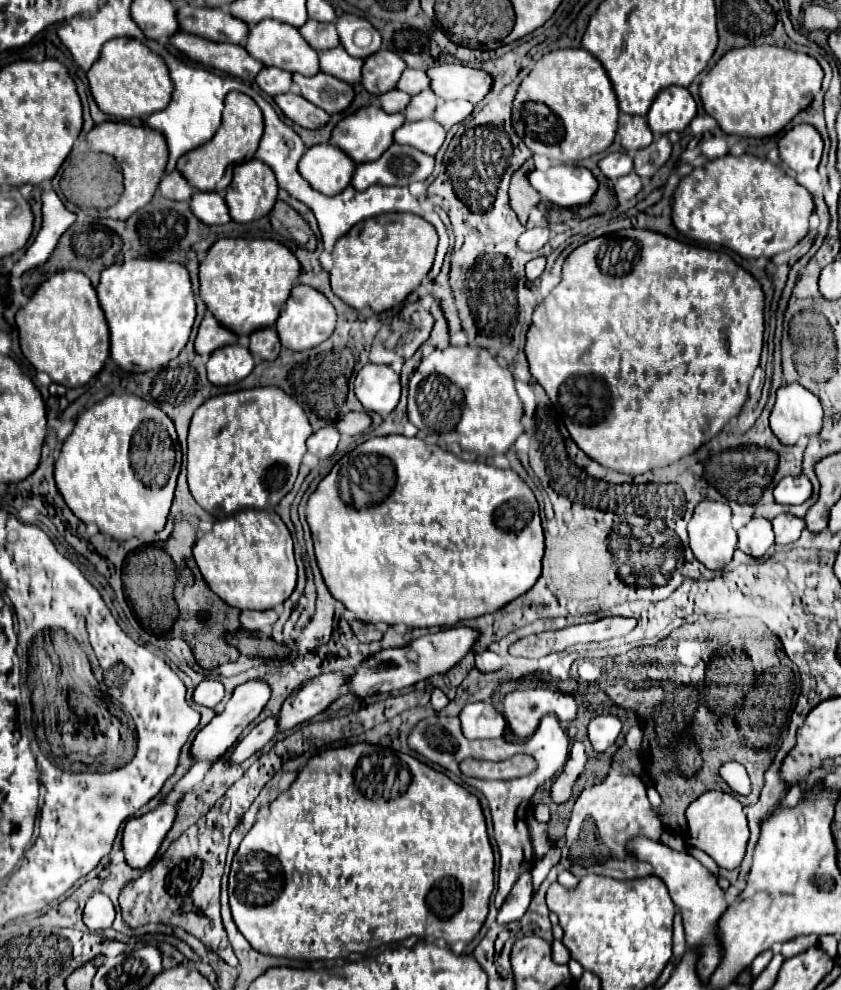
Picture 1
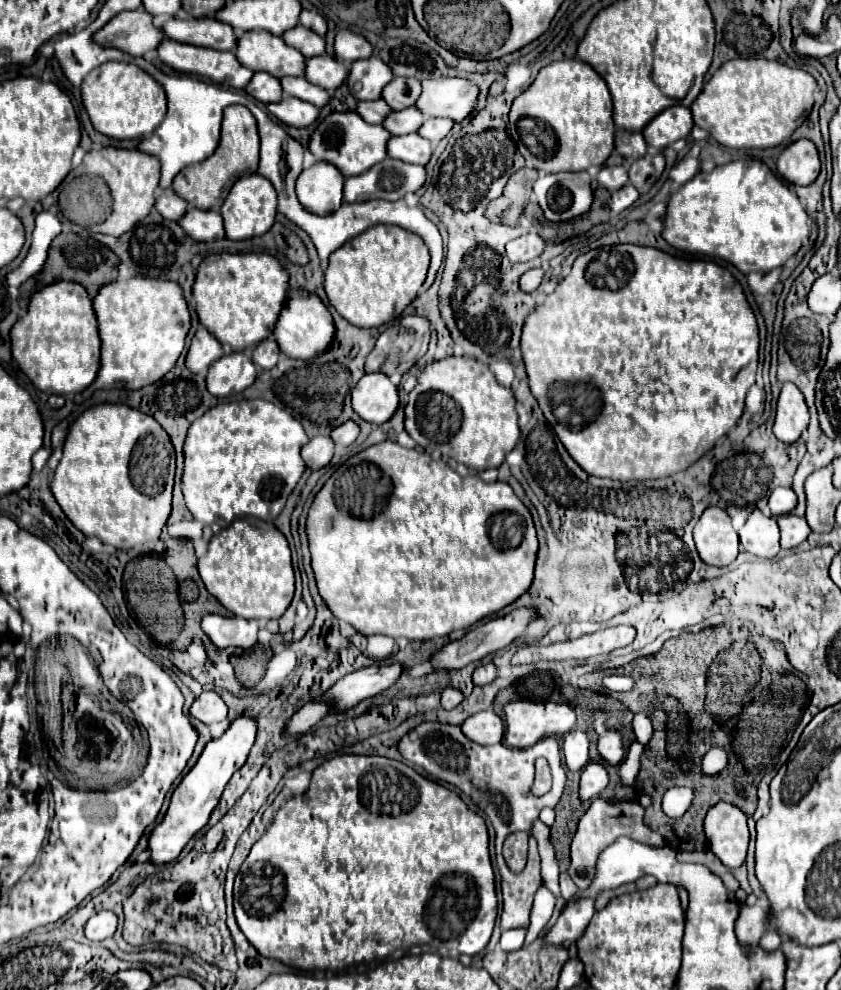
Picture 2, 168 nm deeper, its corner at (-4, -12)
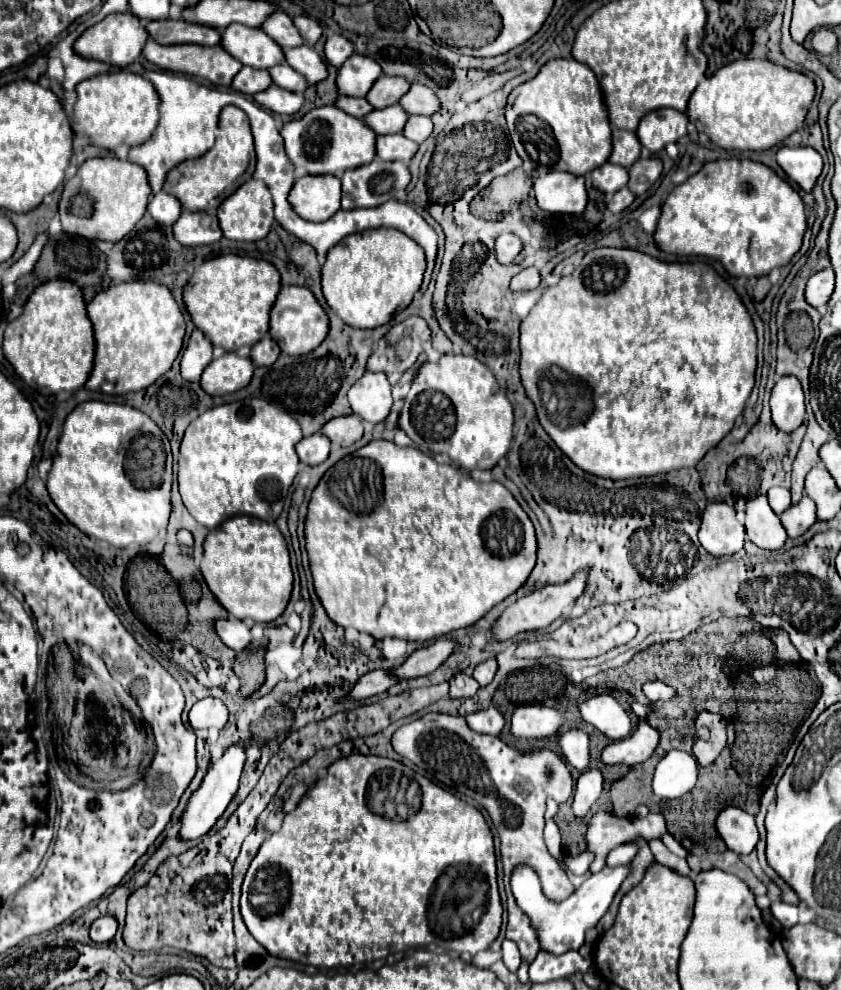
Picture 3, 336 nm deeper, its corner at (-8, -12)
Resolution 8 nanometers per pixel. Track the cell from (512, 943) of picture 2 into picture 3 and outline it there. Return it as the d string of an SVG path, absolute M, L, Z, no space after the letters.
M503 940L503 962L507 964L507 968L511 968L511 972L517 972L521 964L521 954L513 940Z

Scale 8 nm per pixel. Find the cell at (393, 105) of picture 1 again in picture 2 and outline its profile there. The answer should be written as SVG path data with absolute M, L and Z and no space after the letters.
M373 100L373 102L359 102L357 108L359 116L363 116L363 120L367 120L369 124L381 124L383 118L391 112L391 108L383 102L383 100Z

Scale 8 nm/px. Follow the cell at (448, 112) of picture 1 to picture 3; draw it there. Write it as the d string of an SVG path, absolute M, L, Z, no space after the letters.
M411 116L407 120L407 128L403 128L403 136L411 138L413 142L425 142L433 132L433 122L429 116Z

